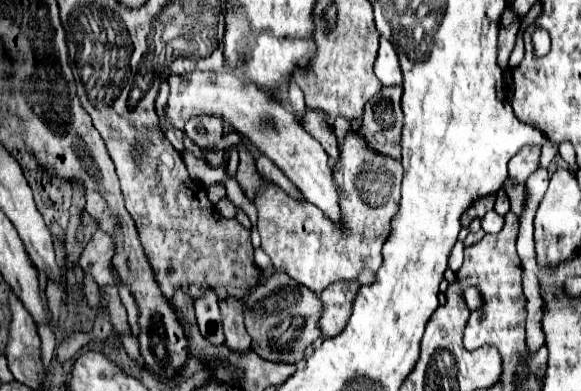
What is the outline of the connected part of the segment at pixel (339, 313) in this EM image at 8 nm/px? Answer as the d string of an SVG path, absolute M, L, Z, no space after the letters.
M354 279L354 285L350 283L336 283L330 285L320 299L324 301L324 313L320 317L320 329L324 337L338 335L352 315L352 303L356 299L356 293L360 289L360 283Z

